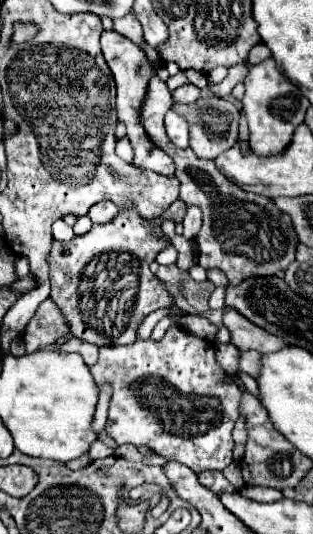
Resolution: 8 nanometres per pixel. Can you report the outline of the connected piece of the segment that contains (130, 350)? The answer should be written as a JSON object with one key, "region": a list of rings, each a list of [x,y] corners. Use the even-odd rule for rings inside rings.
{"region":[[[171,327],[161,341],[135,341],[125,347],[101,347],[99,361],[91,367],[97,387],[113,387],[109,401],[107,435],[119,445],[131,443],[135,447],[147,445],[155,449],[161,457],[179,461],[193,469],[195,473],[205,469],[225,469],[233,459],[233,439],[231,431],[239,417],[237,407],[241,399],[241,389],[227,381],[227,373],[215,363],[215,347],[181,327]]]}

